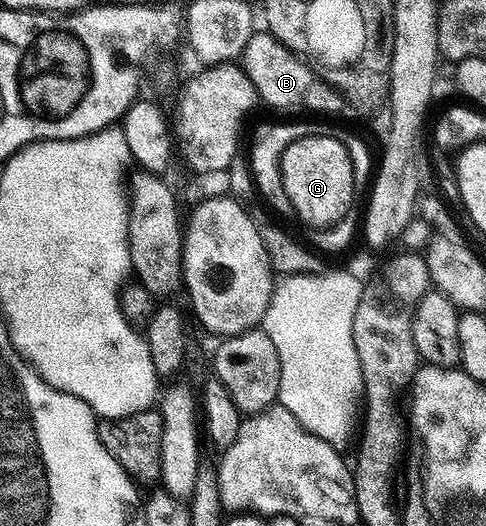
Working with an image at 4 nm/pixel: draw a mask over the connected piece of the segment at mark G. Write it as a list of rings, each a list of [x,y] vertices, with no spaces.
[[[309,136],[291,142],[283,151],[282,180],[296,219],[306,220],[307,225],[328,228],[348,217],[357,192],[352,174],[352,158],[343,140],[329,136]]]

